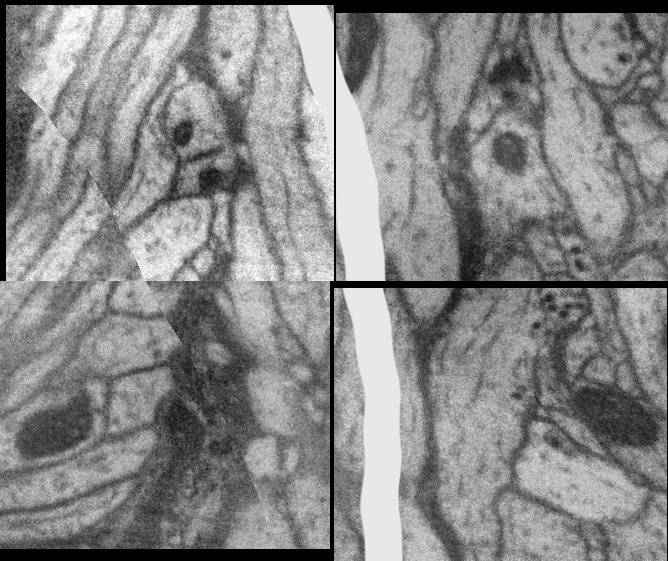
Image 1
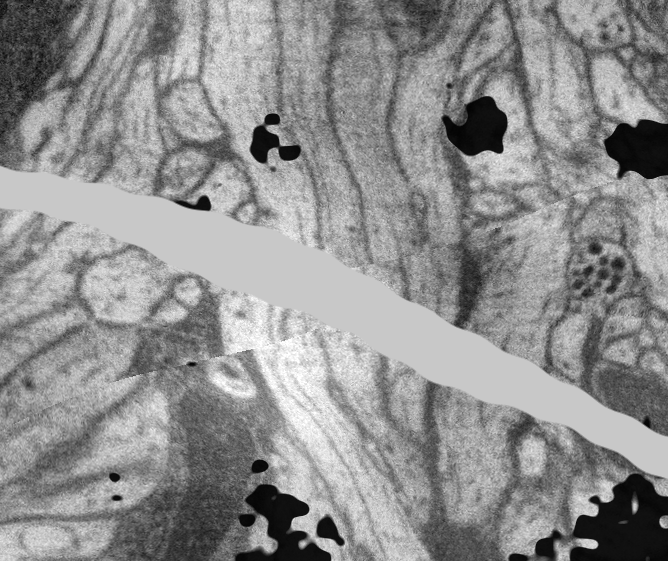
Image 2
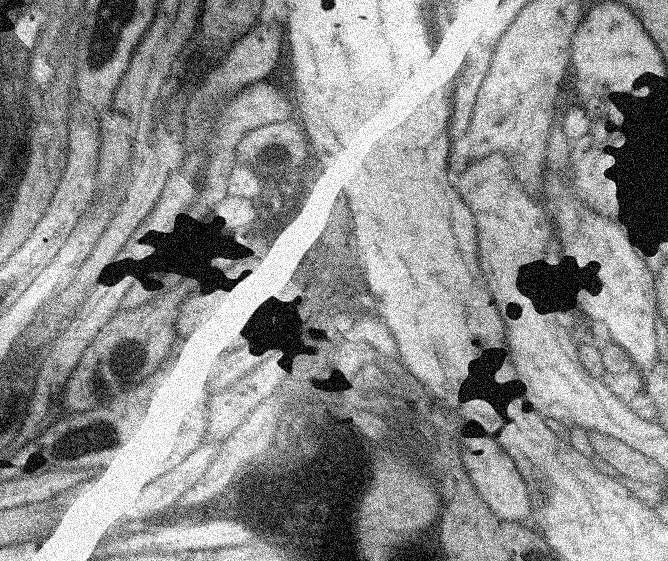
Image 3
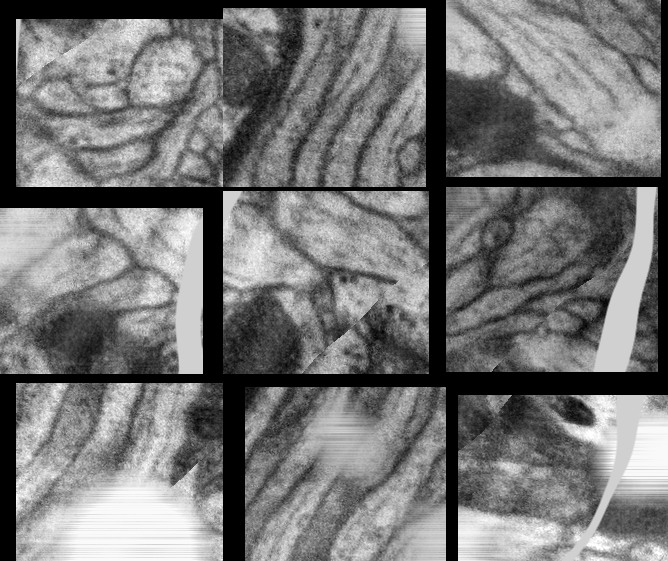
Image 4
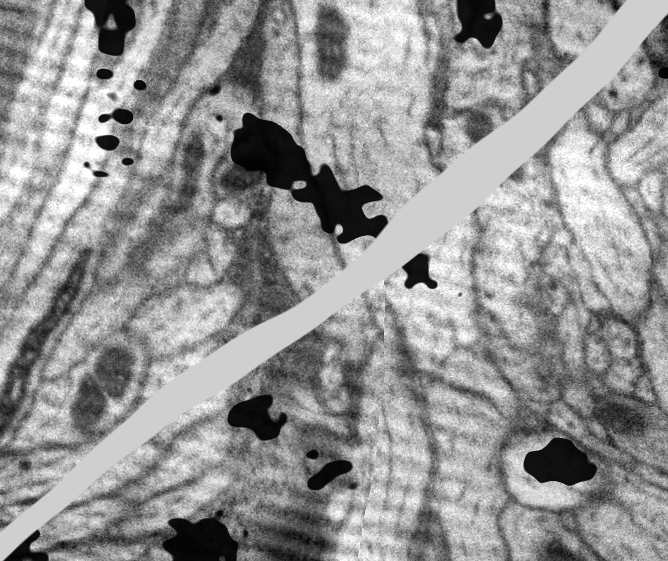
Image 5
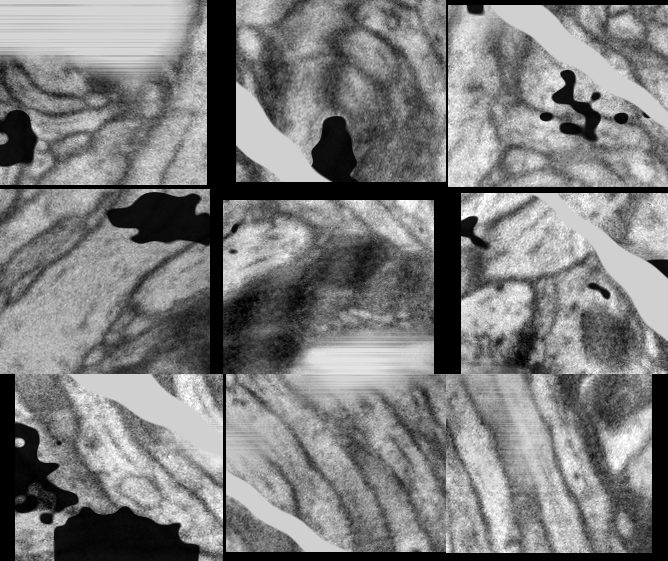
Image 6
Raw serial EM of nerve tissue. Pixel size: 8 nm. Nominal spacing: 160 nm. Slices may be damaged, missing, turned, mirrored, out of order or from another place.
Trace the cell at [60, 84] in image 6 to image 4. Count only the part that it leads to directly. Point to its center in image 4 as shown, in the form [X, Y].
[165, 73]

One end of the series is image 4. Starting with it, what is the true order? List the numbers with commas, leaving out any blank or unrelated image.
4, 6, 3, 5, 1, 2

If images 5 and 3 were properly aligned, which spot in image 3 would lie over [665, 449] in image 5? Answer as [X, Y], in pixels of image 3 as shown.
[648, 469]

